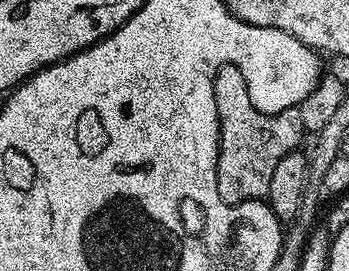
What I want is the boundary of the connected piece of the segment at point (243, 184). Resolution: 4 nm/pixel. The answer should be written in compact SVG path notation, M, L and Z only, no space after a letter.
M223 66L214 80L214 100L220 125L220 151L216 175L218 196L226 204L255 202L268 197L270 176L278 168L278 160L293 153L306 137L299 109L283 110L277 114L262 112L246 88L246 80L237 66Z

